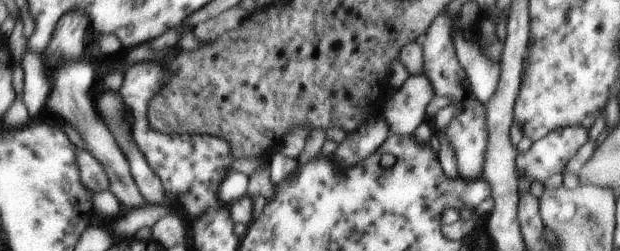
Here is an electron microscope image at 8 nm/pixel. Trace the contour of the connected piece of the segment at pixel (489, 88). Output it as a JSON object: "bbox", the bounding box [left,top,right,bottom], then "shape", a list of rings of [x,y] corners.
{"bbox":[453,32,500,104],"shape":[[[461,32],[454,33],[453,38],[458,60],[469,78],[472,93],[480,102],[487,104],[497,90],[500,62],[493,62],[482,55],[479,46],[472,40],[465,40]]]}

